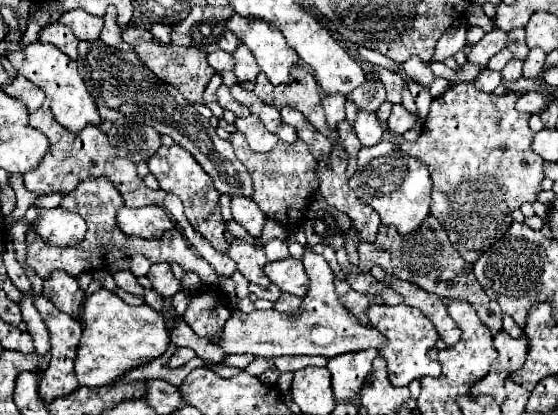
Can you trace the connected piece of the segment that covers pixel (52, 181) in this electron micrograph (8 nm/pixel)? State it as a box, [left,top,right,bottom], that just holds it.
[23,100,237,278]

